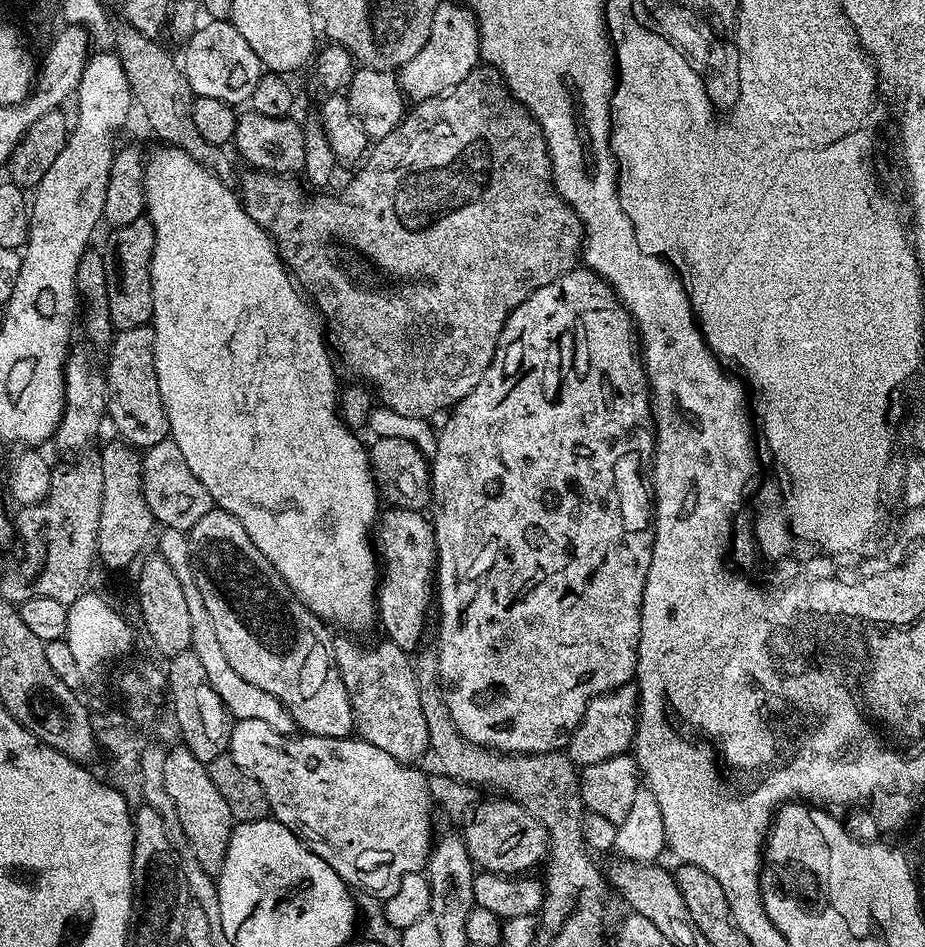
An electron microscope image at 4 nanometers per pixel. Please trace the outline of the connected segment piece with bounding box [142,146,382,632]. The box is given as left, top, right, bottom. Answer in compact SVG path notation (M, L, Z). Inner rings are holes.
M160 146L160 149L153 156L151 153L147 157L142 175L144 177L144 207L146 209L146 218L154 226L154 250L150 258L150 286L154 290L154 314L152 315L152 323L150 325L154 330L154 374L158 374L158 394L162 394L162 406L166 410L170 439L178 446L178 450L182 450L182 458L186 458L186 466L190 466L190 470L194 473L194 478L198 478L198 482L202 482L202 486L206 486L206 490L210 490L210 498L213 505L226 510L230 514L234 514L234 518L238 518L238 522L242 522L242 530L246 530L246 534L250 534L250 542L254 542L254 546L258 546L258 550L262 550L262 554L266 554L270 566L274 566L274 570L278 570L280 577L288 583L288 589L309 610L329 625L341 624L344 628L353 628L354 631L360 632L363 628L368 628L371 624L374 624L378 616L378 609L376 607L378 553L374 547L374 540L370 535L370 529L375 525L382 512L382 497L376 491L376 480L372 477L372 466L368 463L368 448L366 444L363 444L356 437L359 435L353 429L349 428L340 418L338 411L338 387L336 388L336 368L332 365L331 354L328 353L330 344L326 339L325 325L322 323L321 317L318 315L315 307L306 299L305 293L294 283L293 277L290 275L288 269L285 268L283 260L280 259L280 252L276 248L276 243L272 241L271 236L268 235L266 230L262 230L262 226L258 226L258 222L254 222L254 218L250 218L250 214L244 209L239 195L233 189L231 192L228 189L229 185L225 181L219 180L205 164L198 163L193 156L186 154L186 150L182 150L181 148Z

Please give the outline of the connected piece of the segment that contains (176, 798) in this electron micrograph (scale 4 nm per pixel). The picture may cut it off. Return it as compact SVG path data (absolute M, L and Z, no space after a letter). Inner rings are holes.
M176 746L167 753L162 778L165 779L166 791L174 802L183 839L188 839L190 853L206 873L219 873L226 858L226 846L230 846L234 821L230 814L230 806L226 806L226 798L222 798L218 786L214 786L210 778L207 764L194 758L188 748Z

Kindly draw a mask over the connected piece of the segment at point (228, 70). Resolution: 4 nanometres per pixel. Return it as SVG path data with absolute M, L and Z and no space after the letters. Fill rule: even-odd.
M228 20L205 21L185 41L182 67L194 96L218 98L233 106L249 103L264 75L264 67L246 38Z

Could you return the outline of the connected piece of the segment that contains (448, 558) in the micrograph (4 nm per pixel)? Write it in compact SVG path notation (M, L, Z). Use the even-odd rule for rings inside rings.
M577 266L571 272L564 272L554 282L534 290L526 302L518 305L506 318L502 334L496 343L496 353L492 365L482 374L478 386L466 394L447 413L448 421L444 429L440 428L437 438L437 452L431 457L432 470L432 504L436 508L434 527L436 529L436 584L438 585L438 612L440 608L440 650L438 649L437 671L444 686L444 701L448 707L450 718L454 726L470 742L479 748L490 748L494 752L509 754L542 754L543 752L558 752L567 749L577 726L582 722L586 708L596 696L603 696L608 691L621 688L629 683L636 674L636 651L640 641L640 611L642 610L642 594L646 586L646 574L650 570L652 557L652 538L654 535L654 493L650 487L650 480L646 473L652 467L652 457L656 451L656 437L654 435L654 421L652 419L652 398L648 386L648 374L644 370L642 349L638 343L638 333L632 323L632 315L625 308L624 303L616 296L616 291L609 286L608 281L601 278L597 272L592 272L587 266Z

